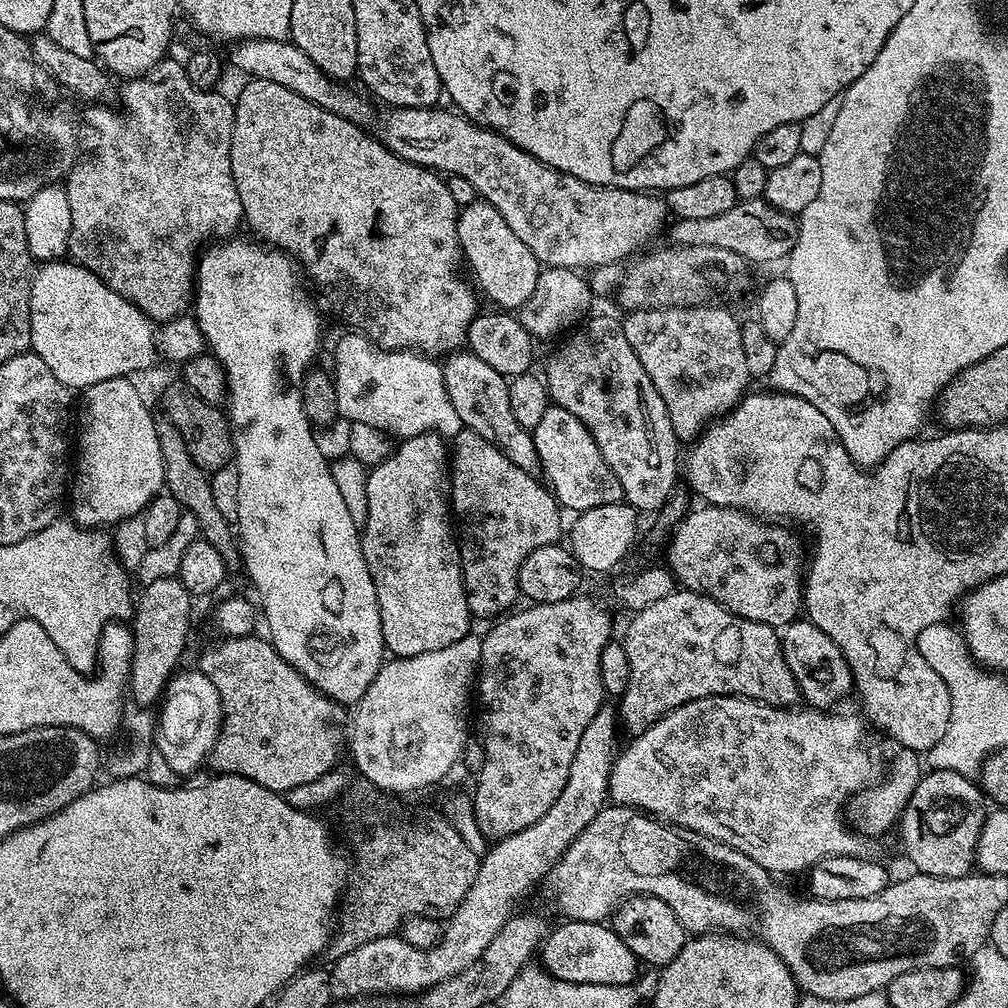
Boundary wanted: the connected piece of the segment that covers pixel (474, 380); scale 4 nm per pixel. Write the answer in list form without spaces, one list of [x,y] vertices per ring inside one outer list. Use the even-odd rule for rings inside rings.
[[[467,350],[451,353],[443,361],[442,367],[446,394],[450,394],[450,402],[454,402],[454,410],[458,410],[458,418],[462,418],[464,428],[486,438],[486,442],[502,450],[502,454],[506,454],[514,466],[526,470],[526,474],[539,477],[542,472],[540,455],[532,441],[531,431],[514,422],[514,414],[510,410],[508,380],[487,362],[482,362],[482,358]]]

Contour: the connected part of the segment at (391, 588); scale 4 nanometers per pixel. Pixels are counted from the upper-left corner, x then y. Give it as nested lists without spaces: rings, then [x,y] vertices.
[[[427,432],[401,439],[388,453],[387,458],[382,462],[371,465],[368,481],[366,482],[366,502],[368,513],[366,522],[362,526],[362,550],[366,558],[366,566],[370,570],[370,578],[374,578],[374,590],[378,594],[378,610],[382,618],[382,634],[385,649],[395,657],[412,657],[422,652],[438,650],[448,646],[464,636],[469,635],[468,620],[468,599],[464,593],[464,571],[460,569],[460,549],[458,547],[458,536],[454,531],[454,517],[450,511],[450,448],[445,437],[439,436],[436,432]]]

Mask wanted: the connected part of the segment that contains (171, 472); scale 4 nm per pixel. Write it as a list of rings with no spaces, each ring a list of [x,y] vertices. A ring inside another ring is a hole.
[[[166,418],[156,420],[155,430],[158,434],[159,449],[162,450],[164,466],[164,485],[165,491],[181,506],[181,509],[194,514],[198,522],[201,539],[210,542],[219,553],[222,554],[225,567],[232,571],[241,567],[242,561],[239,555],[239,549],[236,547],[236,538],[233,527],[222,514],[212,488],[208,482],[209,475],[197,467],[193,459],[190,458],[189,451],[186,450],[185,440],[182,434]]]

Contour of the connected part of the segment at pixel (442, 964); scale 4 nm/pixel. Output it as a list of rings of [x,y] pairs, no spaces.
[[[608,707],[599,708],[594,714],[594,718],[590,718],[590,722],[586,722],[586,726],[582,730],[582,738],[578,738],[578,754],[574,754],[574,762],[570,762],[570,778],[566,778],[566,786],[562,786],[562,794],[558,794],[554,806],[550,806],[550,810],[546,810],[546,814],[542,814],[542,818],[538,818],[538,822],[526,826],[526,830],[507,836],[505,840],[495,841],[491,845],[492,849],[486,854],[483,853],[477,878],[466,891],[465,897],[462,898],[456,911],[443,925],[445,926],[444,941],[434,945],[433,948],[419,948],[418,945],[403,940],[400,934],[393,934],[374,938],[373,941],[358,946],[358,950],[352,950],[348,954],[340,956],[333,963],[333,970],[329,975],[329,988],[335,999],[396,994],[392,992],[421,994],[436,983],[440,983],[452,975],[457,975],[478,961],[479,956],[486,950],[486,946],[489,946],[494,936],[502,930],[503,924],[513,915],[512,903],[519,896],[526,895],[539,880],[541,883],[547,877],[548,873],[552,871],[552,867],[559,862],[562,853],[570,846],[570,842],[574,842],[574,838],[578,834],[582,834],[582,830],[586,830],[586,826],[590,826],[592,819],[606,807],[606,801],[609,799],[608,779],[618,755],[618,747],[616,748],[618,712],[615,707]]]

